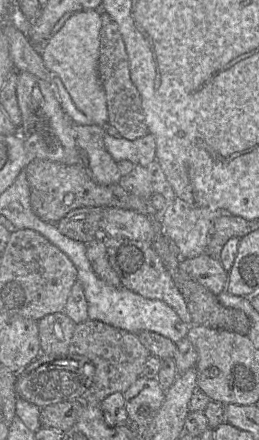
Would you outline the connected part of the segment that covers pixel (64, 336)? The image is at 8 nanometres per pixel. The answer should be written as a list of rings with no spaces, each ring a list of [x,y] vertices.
[[[55,312],[37,321],[41,354],[63,355],[69,352],[75,323],[64,313]]]

